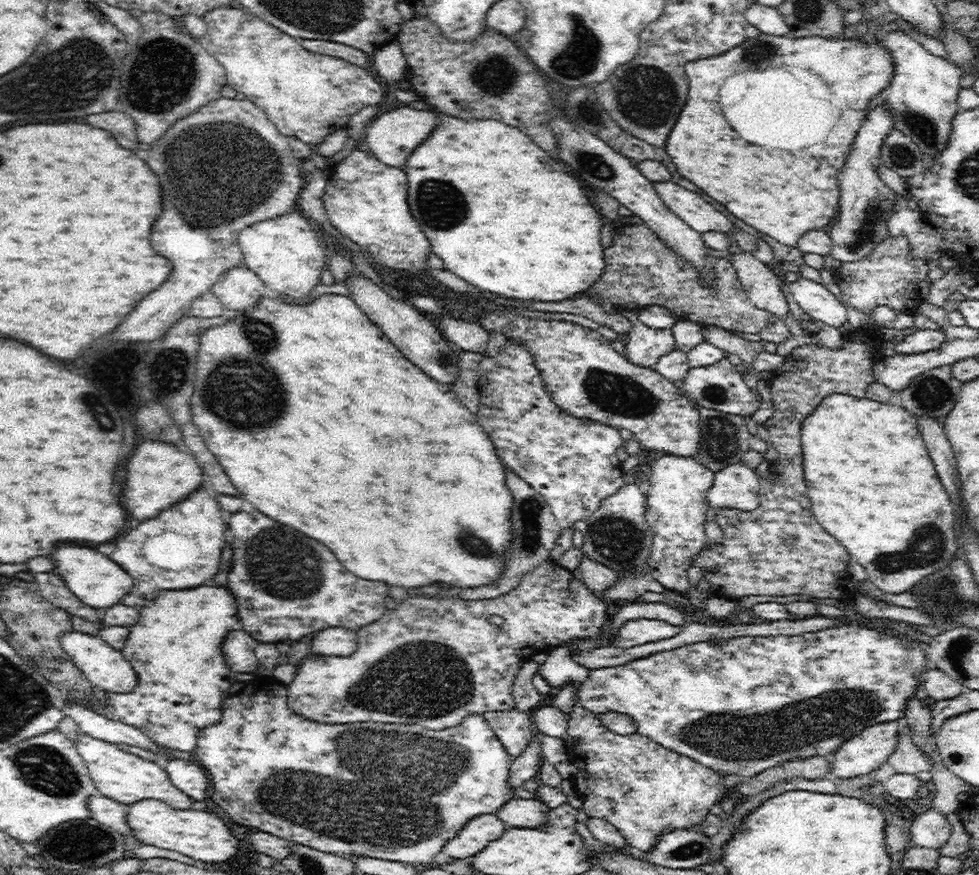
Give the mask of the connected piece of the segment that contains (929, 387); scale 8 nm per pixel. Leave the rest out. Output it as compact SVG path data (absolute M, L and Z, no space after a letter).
M950 364L936 366L914 376L900 391L902 406L914 416L930 416L944 423L962 385L953 375Z

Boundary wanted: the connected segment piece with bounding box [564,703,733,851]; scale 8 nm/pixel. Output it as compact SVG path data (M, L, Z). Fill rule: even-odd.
M579 703L574 704L574 708L566 716L566 720L568 732L565 734L564 740L567 744L570 758L578 765L578 772L571 778L573 786L575 786L576 796L582 801L583 809L589 818L600 818L612 823L622 833L622 836L626 839L626 844L630 847L637 848L640 851L647 851L653 849L653 846L664 833L672 832L680 828L691 828L695 824L701 824L706 820L706 814L716 810L716 806L723 796L733 793L724 785L724 775L718 773L716 769L705 767L703 764L700 764L700 761L695 761L694 759L688 758L688 756L674 752L654 742L654 740L648 739L644 735L637 733L624 736L618 735L612 732L612 730L608 730L598 718L597 714L586 710Z

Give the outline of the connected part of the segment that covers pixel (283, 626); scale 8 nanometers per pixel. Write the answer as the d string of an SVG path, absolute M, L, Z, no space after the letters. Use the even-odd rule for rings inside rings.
M258 510L252 514L236 512L232 515L230 530L234 534L234 562L228 574L228 588L238 598L244 630L256 641L278 643L280 640L300 640L328 626L344 626L356 632L358 628L380 620L387 611L384 598L389 596L389 588L386 582L354 576L324 544L264 516Z

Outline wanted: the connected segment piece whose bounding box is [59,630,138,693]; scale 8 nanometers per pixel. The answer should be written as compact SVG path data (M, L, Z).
M72 630L61 634L59 641L62 648L71 656L74 664L87 676L93 686L102 688L106 693L132 692L136 688L138 677L130 662L124 658L121 651L116 650L102 638Z

